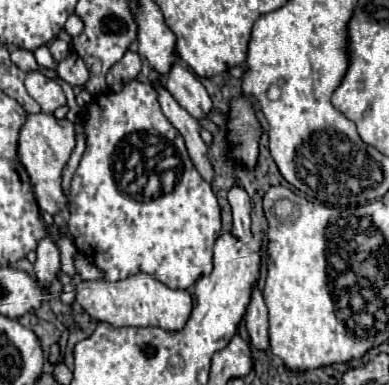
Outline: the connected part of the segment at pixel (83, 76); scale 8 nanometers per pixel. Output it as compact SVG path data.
M71 52L65 60L59 62L57 74L71 86L85 86L89 80L89 72L85 68L85 62L75 52Z

